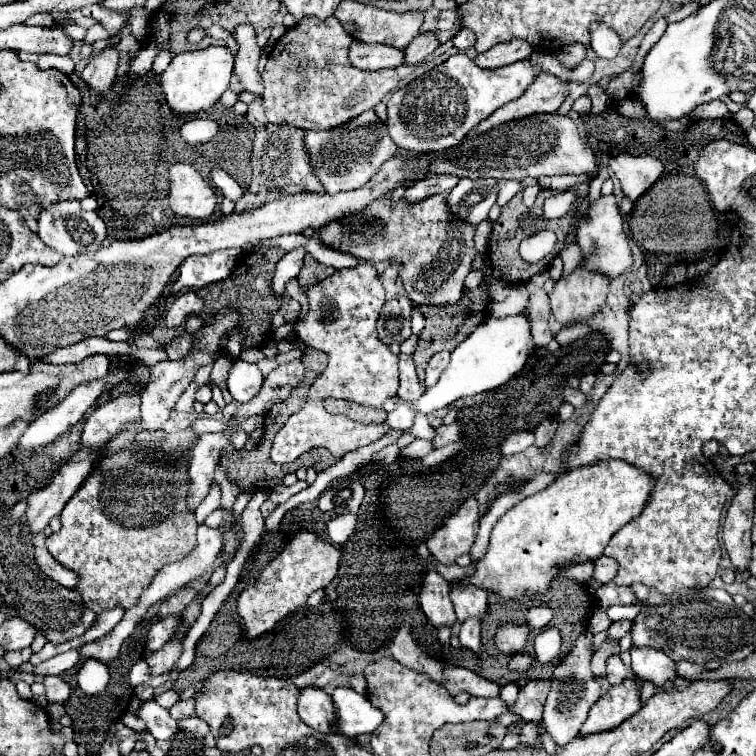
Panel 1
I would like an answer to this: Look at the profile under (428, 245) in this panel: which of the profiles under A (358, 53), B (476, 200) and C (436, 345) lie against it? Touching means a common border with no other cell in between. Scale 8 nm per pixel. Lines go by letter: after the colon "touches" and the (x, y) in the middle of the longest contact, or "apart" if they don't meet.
A: apart
B: touches (456, 214)
C: touches (441, 305)

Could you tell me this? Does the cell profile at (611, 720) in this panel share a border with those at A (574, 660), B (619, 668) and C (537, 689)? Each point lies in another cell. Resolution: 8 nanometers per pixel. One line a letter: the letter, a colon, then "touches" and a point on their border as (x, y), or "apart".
A: touches (588, 714)
B: touches (623, 681)
C: apart

